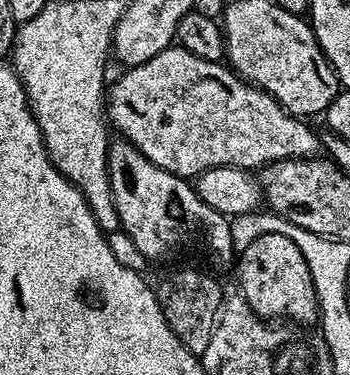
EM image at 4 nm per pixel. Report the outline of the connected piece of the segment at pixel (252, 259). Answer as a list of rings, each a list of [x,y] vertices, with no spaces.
[[[258,236],[250,248],[239,251],[238,266],[240,262],[240,286],[239,293],[250,304],[250,308],[258,317],[265,320],[287,320],[292,324],[315,323],[318,318],[318,307],[316,305],[316,289],[310,268],[302,256],[302,252],[294,244],[294,240],[286,240],[286,236]]]

